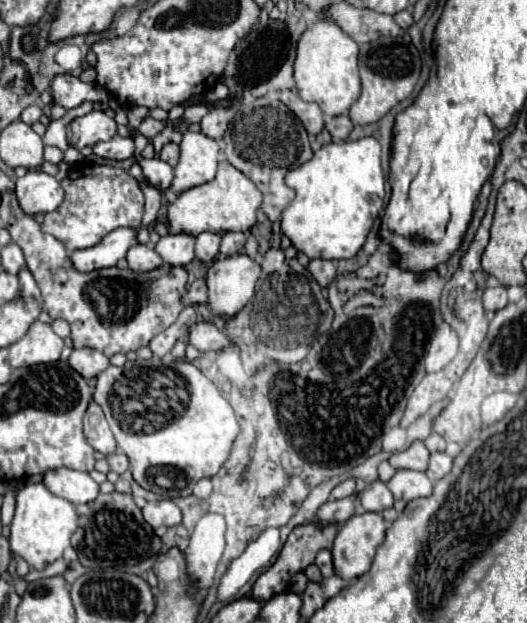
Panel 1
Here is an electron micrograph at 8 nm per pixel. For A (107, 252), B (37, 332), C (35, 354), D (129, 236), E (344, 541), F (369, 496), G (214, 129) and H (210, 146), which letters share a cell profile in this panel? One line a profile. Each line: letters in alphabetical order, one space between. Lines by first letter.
A D
B C
E
F
G
H

